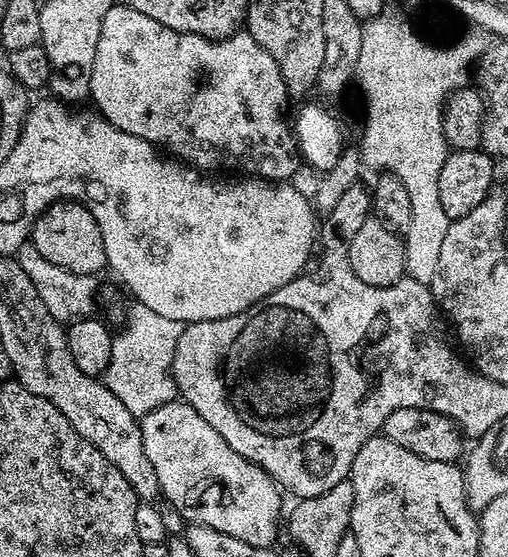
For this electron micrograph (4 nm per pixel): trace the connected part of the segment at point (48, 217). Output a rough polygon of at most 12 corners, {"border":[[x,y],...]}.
{"border":[[52,204],[32,245],[52,265],[97,276],[107,266],[96,217]]}

